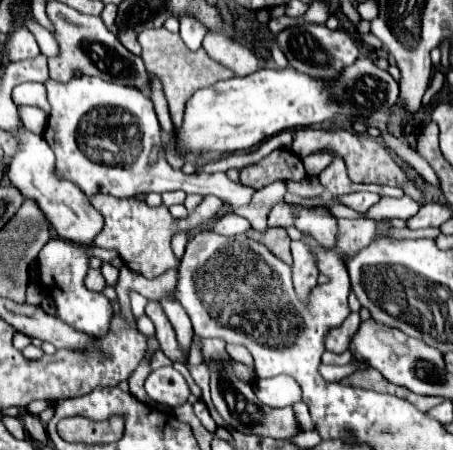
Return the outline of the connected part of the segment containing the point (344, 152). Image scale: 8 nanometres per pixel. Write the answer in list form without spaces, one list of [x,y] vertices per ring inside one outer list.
[[[309,127],[307,129],[297,129],[291,149],[299,157],[311,155],[315,149],[317,151],[331,151],[333,155],[337,155],[345,161],[347,175],[355,183],[381,183],[381,185],[401,187],[405,191],[405,195],[409,195],[413,201],[417,201],[419,205],[425,203],[423,191],[417,189],[417,185],[411,179],[407,179],[405,171],[393,161],[389,149],[385,145],[377,143],[375,139],[363,135],[363,133],[353,133],[353,131],[347,129],[337,129],[337,131],[323,131],[323,129],[309,129]]]

